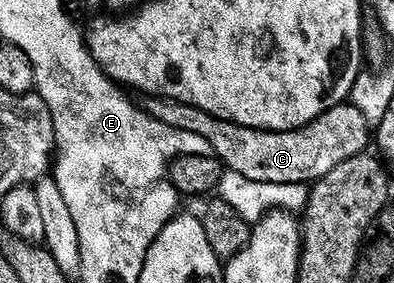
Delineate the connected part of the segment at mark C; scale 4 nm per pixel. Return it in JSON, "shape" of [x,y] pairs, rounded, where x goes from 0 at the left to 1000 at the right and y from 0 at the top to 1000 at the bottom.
{"shape":[[[376,343],[368,360],[360,371],[365,396],[457,463],[513,477],[513,491],[533,505],[538,541],[558,551],[579,580],[576,594],[586,608],[614,618],[645,647],[660,647],[668,661],[772,650],[779,657],[784,647],[815,640],[827,618],[838,618],[838,604],[848,604],[848,590],[858,590],[858,576],[878,576],[878,562],[906,555],[937,523],[939,452],[909,378],[891,364],[850,371],[810,420],[789,428],[764,456],[734,470],[678,470],[662,456],[637,456],[566,428],[459,357]]]}

